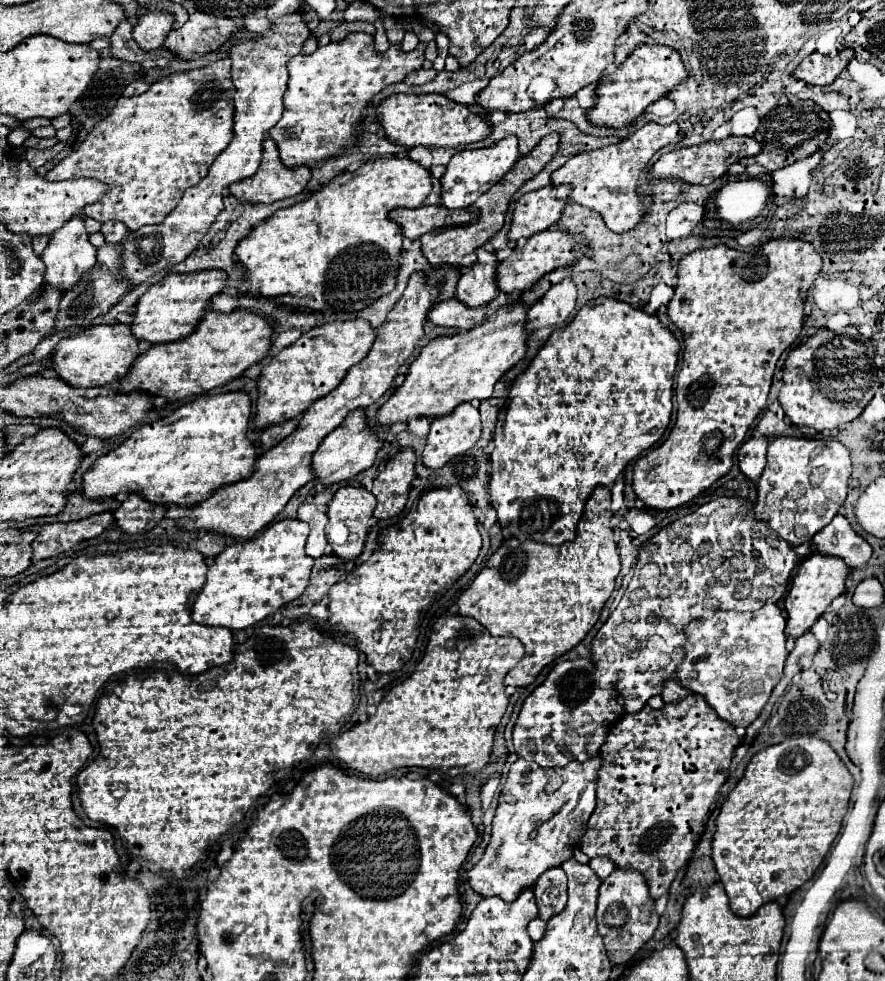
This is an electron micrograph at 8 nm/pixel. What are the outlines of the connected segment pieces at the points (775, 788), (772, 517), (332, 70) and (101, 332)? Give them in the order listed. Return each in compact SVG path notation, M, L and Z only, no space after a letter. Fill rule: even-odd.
M794 736L758 752L742 780L728 794L716 820L712 860L730 898L730 908L738 916L752 916L762 904L788 896L806 884L824 862L834 838L840 832L852 792L852 774L834 748L814 736Z
M778 436L768 446L768 464L758 480L756 518L768 520L780 538L800 546L838 514L846 500L850 472L850 452L838 440Z
M352 32L342 42L330 42L308 56L294 56L288 62L290 80L284 94L284 114L270 130L284 166L324 162L358 148L360 118L368 102L388 84L402 82L408 72L420 70L424 50L426 42L420 42L412 52L402 52L400 44L390 44L386 52L378 52L370 34Z
M98 324L90 326L78 336L64 338L54 352L54 370L56 374L78 388L106 386L124 378L130 372L136 356L140 354L140 340L132 334L126 324Z

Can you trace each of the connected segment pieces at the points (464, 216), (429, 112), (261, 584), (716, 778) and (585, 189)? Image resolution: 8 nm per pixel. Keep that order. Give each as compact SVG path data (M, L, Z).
M420 206L420 208L396 208L396 210L390 210L390 218L396 224L400 224L402 234L406 238L416 240L422 234L432 232L432 230L474 222L478 218L478 212L472 212L468 208L448 210L444 206Z
M392 94L386 98L378 110L376 116L380 124L384 126L384 132L390 142L402 144L408 148L414 148L418 144L436 148L436 146L446 146L446 148L458 148L470 142L484 140L492 132L492 124L480 116L472 114L468 106L462 104L448 104L444 96L410 96L410 94Z
M286 518L246 542L224 548L208 570L206 584L192 606L192 620L204 626L242 630L296 600L306 590L314 564L314 558L304 552L308 530L306 522Z
M700 696L684 698L684 702L678 704L666 704L660 710L652 710L646 704L638 714L624 714L620 722L612 726L600 750L602 768L598 774L598 800L588 820L588 830L582 836L580 850L588 858L610 858L616 868L638 870L650 888L650 896L658 900L668 892L678 872L688 866L698 844L696 836L704 832L704 820L728 778L728 768L738 744L740 736L736 728L722 720Z
M648 122L640 130L636 130L632 136L624 138L618 144L572 156L564 166L560 166L552 174L552 184L570 184L572 200L602 214L606 226L612 232L628 232L638 222L644 220L644 216L648 214L648 210L652 206L652 196L640 194L638 188L634 186L634 180L640 176L644 166L650 162L650 158L660 148L664 148L668 144L676 144L682 138L684 138L684 134L676 122L672 122L668 126Z

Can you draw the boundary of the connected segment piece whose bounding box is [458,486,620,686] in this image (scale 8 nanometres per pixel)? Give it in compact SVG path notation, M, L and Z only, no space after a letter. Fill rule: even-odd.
M596 486L584 506L584 514L578 522L578 534L574 542L548 546L532 540L520 542L518 538L508 538L492 556L492 560L496 562L484 568L470 584L470 588L458 598L458 608L462 616L476 618L492 636L514 636L524 644L526 654L520 660L520 666L514 666L504 678L508 686L532 684L544 666L574 648L600 618L600 610L610 598L614 590L614 580L620 572L620 558L610 526L611 520L610 490L606 486Z

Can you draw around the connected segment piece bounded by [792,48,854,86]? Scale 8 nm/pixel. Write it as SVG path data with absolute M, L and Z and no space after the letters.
M850 48L838 52L834 58L814 52L798 64L798 68L792 72L792 76L798 80L804 80L806 84L826 86L838 78L838 74L848 66L848 62L852 58L854 58L854 50L850 50Z

